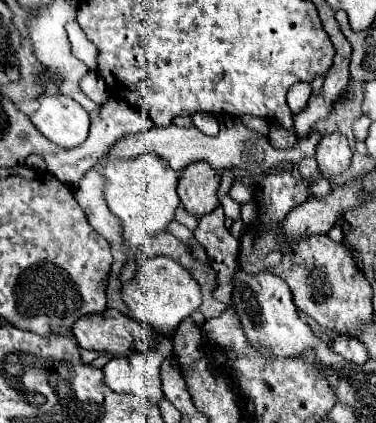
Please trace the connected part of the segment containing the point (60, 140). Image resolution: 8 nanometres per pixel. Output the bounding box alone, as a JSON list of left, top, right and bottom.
[31,93,89,149]

